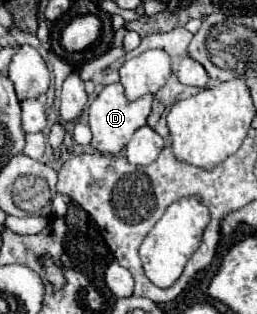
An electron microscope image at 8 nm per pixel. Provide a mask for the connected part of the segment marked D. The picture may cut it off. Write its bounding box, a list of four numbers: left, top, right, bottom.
[88,83,154,155]

